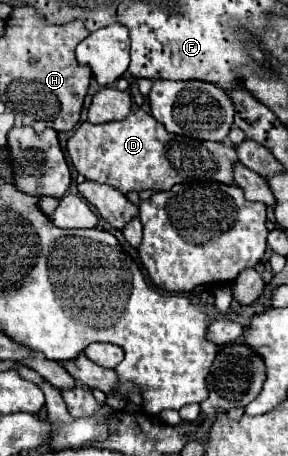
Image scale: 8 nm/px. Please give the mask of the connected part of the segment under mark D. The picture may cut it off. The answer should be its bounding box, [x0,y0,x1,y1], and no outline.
[67,109,239,193]

